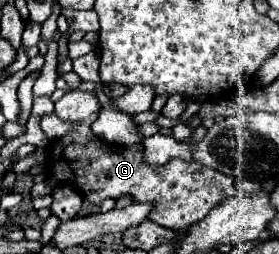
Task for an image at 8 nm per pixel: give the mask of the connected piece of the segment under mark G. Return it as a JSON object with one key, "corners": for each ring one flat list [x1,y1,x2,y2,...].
{"corners":[[71,90,61,100,55,102,55,114,61,120,71,122,75,128,61,136,59,140,49,142,47,158,47,180,57,184,73,184,91,204,99,206,105,198,131,196,133,202,151,202,153,210,149,220,165,228,187,228,209,214,213,206,221,200,235,196,239,190,235,178,229,178,213,168,201,166,199,162,181,162,173,160,169,166,145,166,143,146,115,146,97,138,91,130,91,124,97,120,101,104,95,94,83,90]]}

